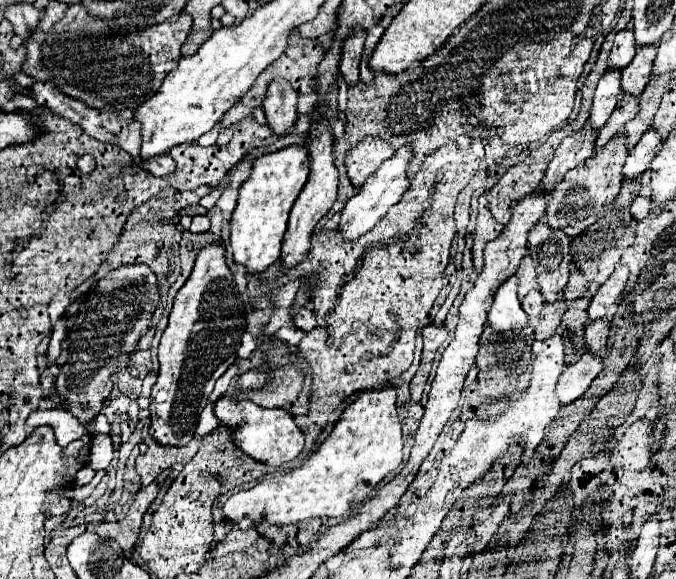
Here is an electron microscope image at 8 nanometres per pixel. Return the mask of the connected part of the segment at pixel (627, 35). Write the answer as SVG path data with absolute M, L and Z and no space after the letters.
M628 25L616 33L614 47L608 57L608 67L610 69L624 69L632 61L634 55L636 55L636 43L634 43L634 35L632 35L632 25Z

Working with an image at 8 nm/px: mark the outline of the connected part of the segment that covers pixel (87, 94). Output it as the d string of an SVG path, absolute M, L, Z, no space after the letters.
M50 1L38 29L26 41L22 71L36 81L52 81L62 93L80 99L96 109L136 109L146 97L160 89L160 83L176 67L180 47L192 29L188 13L174 15L140 33L112 33L100 17L86 11L82 3Z

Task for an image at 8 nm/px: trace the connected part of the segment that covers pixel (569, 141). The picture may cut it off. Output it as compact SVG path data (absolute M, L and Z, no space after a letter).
M580 129L574 135L566 137L560 147L554 153L554 159L548 165L548 171L542 179L542 189L546 193L550 193L550 189L560 183L560 179L564 179L564 175L574 169L576 165L584 163L588 157L594 155L594 143L596 143L598 131L592 129Z

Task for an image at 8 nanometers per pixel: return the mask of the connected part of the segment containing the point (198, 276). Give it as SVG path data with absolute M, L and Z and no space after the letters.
M206 245L198 253L192 275L174 297L170 321L158 347L160 371L158 371L158 381L152 387L152 403L150 403L150 419L152 419L150 435L156 439L156 443L170 445L170 447L184 447L190 443L190 439L194 437L200 413L208 403L208 397L214 389L216 379L222 377L226 369L236 361L236 351L240 347L244 331L246 331L246 305L232 281L232 273L224 257L224 247Z

